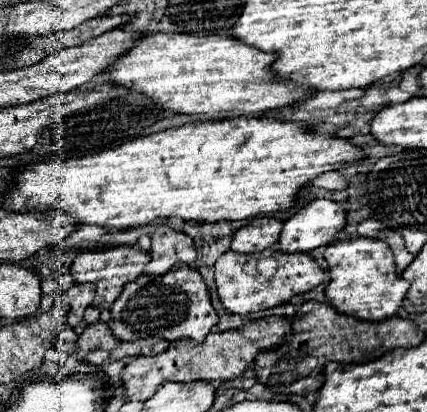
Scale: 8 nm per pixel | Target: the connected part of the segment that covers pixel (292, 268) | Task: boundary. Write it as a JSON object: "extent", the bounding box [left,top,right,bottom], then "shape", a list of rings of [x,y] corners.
{"extent":[215,250,325,316],"shape":[[[227,250],[225,254],[219,256],[219,260],[215,262],[215,284],[217,284],[217,294],[219,294],[225,310],[229,310],[233,314],[241,314],[241,316],[261,312],[261,310],[273,308],[277,304],[289,302],[295,294],[313,290],[325,278],[325,272],[317,264],[317,260],[313,260],[309,254],[287,256],[285,252],[273,254],[277,258],[277,270],[271,278],[265,278],[257,270],[257,262],[261,256],[263,254],[237,254],[233,250]]]}

